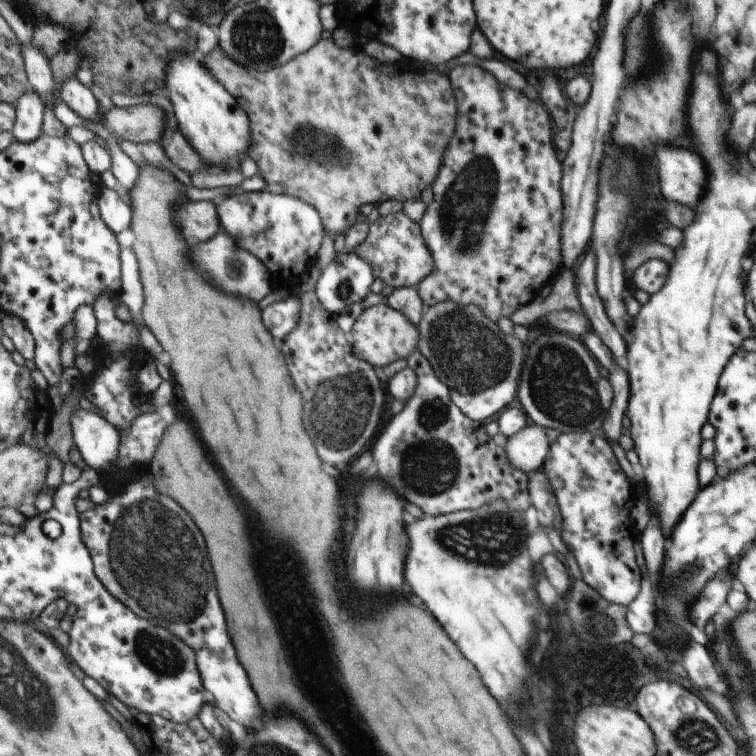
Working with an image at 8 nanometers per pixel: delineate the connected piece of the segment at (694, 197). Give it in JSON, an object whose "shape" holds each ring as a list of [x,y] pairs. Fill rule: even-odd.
{"shape":[[[658,146],[656,166],[662,194],[668,200],[676,200],[694,208],[702,196],[706,182],[706,168],[700,156],[686,148]]]}

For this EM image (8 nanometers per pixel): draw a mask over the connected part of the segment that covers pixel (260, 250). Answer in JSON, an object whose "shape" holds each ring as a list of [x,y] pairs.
{"shape":[[[265,190],[229,196],[230,200],[224,198],[218,204],[220,224],[230,232],[240,248],[256,256],[271,274],[275,272],[274,282],[288,289],[290,284],[294,289],[299,287],[302,276],[315,266],[316,254],[324,240],[321,214],[295,196],[277,195]]]}

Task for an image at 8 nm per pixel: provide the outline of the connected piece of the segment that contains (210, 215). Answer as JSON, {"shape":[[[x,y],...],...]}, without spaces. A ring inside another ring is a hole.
{"shape":[[[186,202],[180,206],[176,214],[176,222],[180,224],[184,236],[194,238],[198,242],[204,240],[204,236],[214,236],[220,228],[216,206],[212,202]]]}

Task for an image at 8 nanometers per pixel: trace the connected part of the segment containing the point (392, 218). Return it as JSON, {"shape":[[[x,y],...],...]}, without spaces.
{"shape":[[[403,210],[380,216],[369,225],[369,232],[355,249],[355,253],[371,264],[375,278],[394,288],[420,284],[434,268],[434,259],[422,236],[421,226],[412,222]]]}

